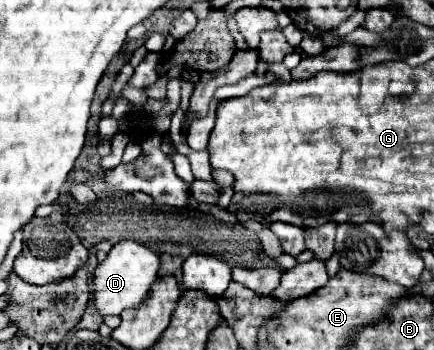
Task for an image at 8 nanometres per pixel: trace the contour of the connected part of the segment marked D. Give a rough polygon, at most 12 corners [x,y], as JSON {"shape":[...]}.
{"shape":[[120,241],[94,269],[100,315],[138,307],[160,257]]}

